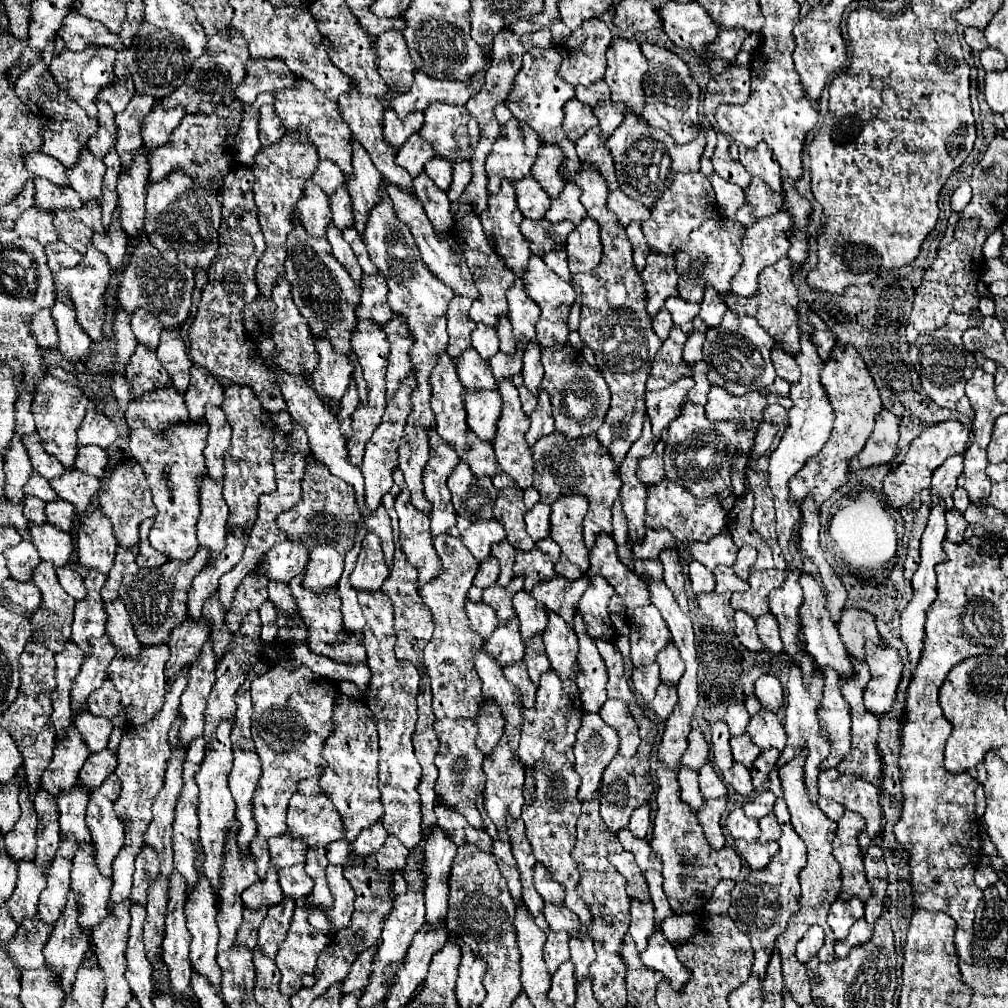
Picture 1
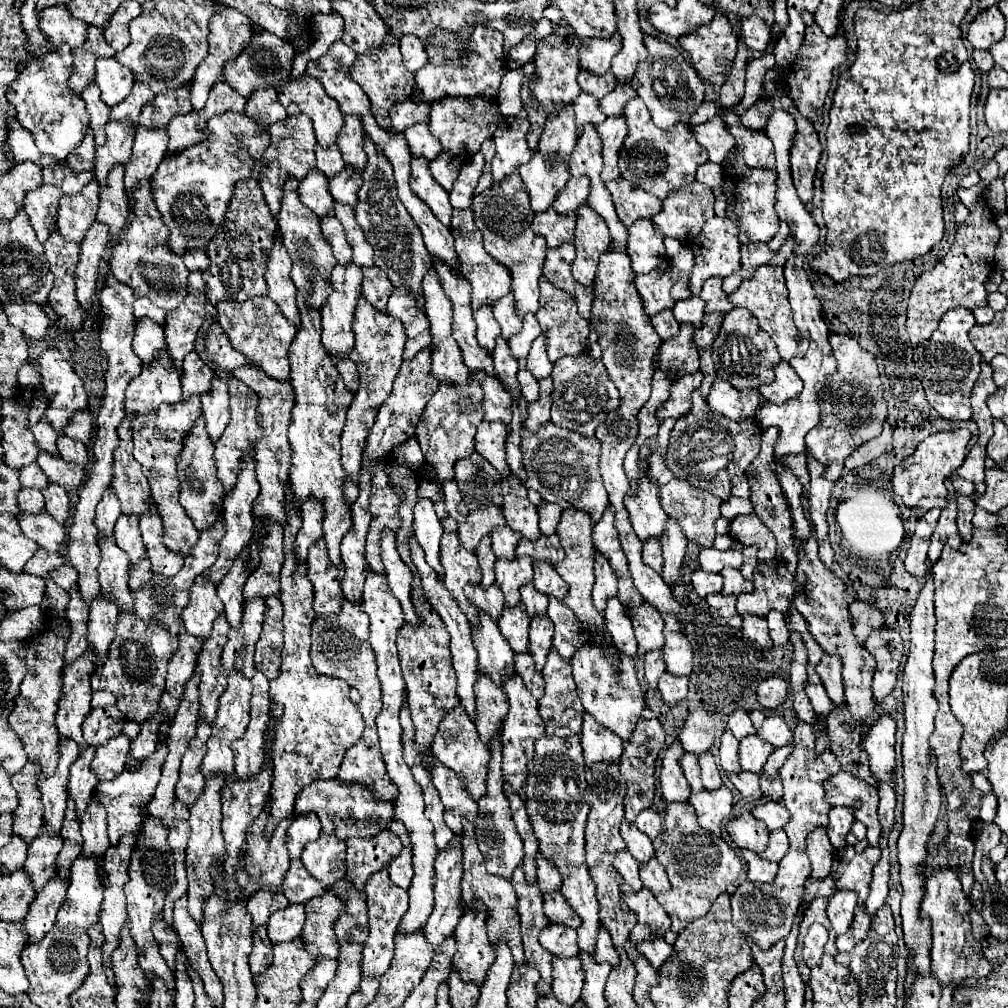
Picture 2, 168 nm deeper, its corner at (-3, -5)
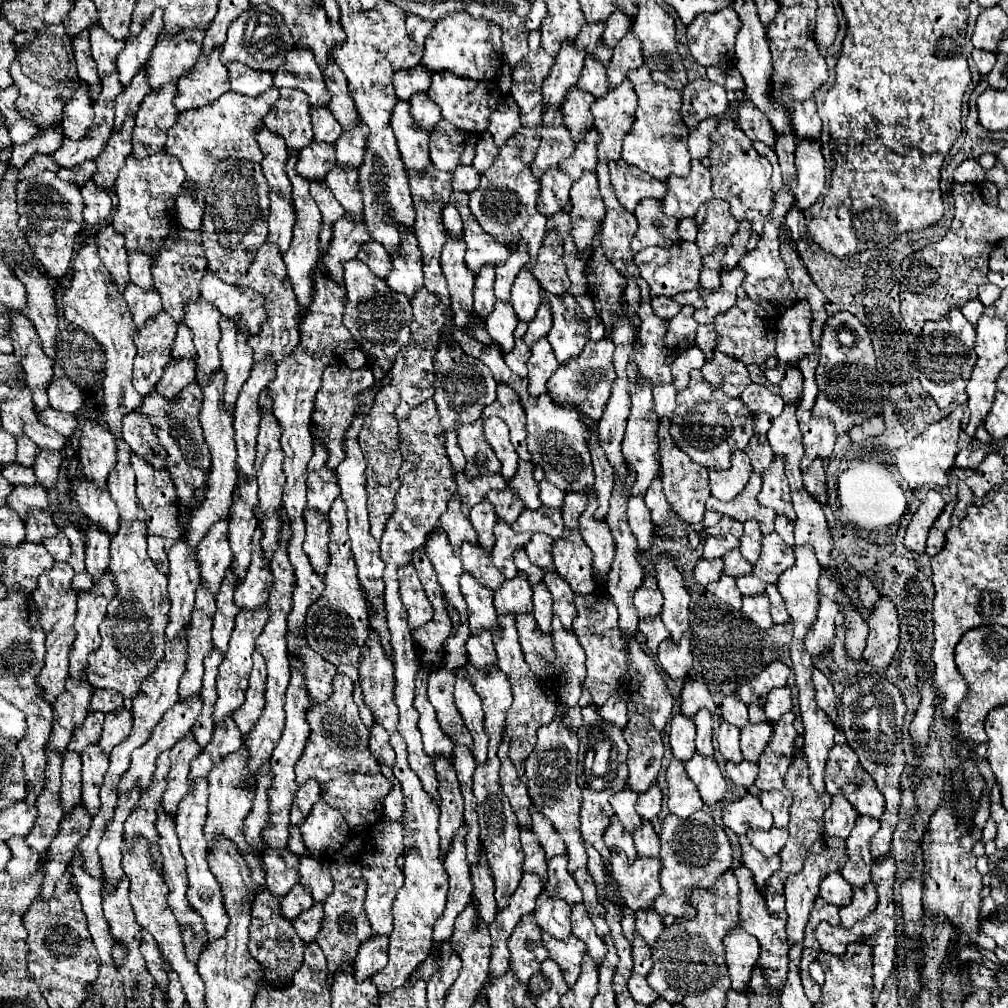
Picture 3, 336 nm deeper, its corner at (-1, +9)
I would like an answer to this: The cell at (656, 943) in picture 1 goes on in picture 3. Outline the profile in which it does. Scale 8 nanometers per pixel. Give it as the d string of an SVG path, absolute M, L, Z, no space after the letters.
M652 910L652 912L636 912L636 932L650 944L654 946L658 936L662 934L662 918Z

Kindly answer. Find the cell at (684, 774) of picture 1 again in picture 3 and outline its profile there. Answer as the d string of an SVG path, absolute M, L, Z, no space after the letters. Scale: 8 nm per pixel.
M676 714L670 722L670 746L672 746L672 754L674 758L688 762L694 754L694 734L696 734L696 726L692 720L682 718L680 714Z

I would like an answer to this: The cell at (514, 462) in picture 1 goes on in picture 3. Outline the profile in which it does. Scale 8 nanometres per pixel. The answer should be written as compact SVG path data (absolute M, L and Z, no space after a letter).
M496 302L494 312L486 318L486 330L488 330L490 338L498 342L498 346L502 348L502 354L506 354L506 352L510 352L510 348L514 348L516 324L518 324L518 316L516 316L514 308L510 308L510 304Z

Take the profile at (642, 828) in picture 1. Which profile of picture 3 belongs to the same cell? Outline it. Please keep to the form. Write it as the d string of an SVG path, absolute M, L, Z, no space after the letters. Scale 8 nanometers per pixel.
M652 784L646 792L642 792L642 794L638 796L636 812L638 812L640 818L652 820L654 816L658 816L660 806L662 806L662 792L660 792L658 784Z

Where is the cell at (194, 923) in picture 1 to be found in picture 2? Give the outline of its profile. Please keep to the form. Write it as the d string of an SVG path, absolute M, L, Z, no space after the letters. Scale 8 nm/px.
M206 778L204 790L200 794L200 798L190 806L190 840L188 840L188 848L186 848L186 866L188 866L188 912L192 914L192 918L196 918L198 924L202 924L204 920L204 904L206 898L210 898L214 894L214 884L212 884L212 876L210 876L210 864L214 860L224 858L226 846L224 846L224 838L222 838L222 830L220 830L220 822L222 822L222 804L220 804L220 790L222 790L224 782L220 782L220 778Z

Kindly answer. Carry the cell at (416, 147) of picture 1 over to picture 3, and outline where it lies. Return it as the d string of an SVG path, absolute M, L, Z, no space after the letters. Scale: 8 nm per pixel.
M418 94L410 100L410 112L412 112L412 118L418 124L418 128L422 128L428 134L442 120L442 116L438 112L438 106L426 94Z

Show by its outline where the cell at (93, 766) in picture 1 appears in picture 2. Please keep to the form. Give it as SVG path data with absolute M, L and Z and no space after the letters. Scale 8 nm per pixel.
M126 734L110 738L104 746L96 750L96 756L92 760L92 772L98 776L100 782L112 780L120 772L124 772L128 750L130 750L130 738Z

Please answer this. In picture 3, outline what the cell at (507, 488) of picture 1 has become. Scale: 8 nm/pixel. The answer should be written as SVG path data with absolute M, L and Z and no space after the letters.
M520 460L516 476L508 482L508 488L524 502L526 510L536 510L542 504L538 498L538 484L534 482L532 472L534 472L534 464Z

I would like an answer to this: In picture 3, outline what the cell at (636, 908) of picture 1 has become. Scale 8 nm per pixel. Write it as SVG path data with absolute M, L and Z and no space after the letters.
M612 852L612 878L620 886L620 894L624 904L632 910L652 910L656 896L662 894L658 872L658 860L642 860L638 858L634 864L628 864L622 852Z

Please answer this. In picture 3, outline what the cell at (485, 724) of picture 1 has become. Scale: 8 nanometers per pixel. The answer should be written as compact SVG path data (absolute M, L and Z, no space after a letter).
M482 632L482 636L472 636L466 642L468 648L468 656L470 662L482 672L488 674L488 666L496 664L496 652L494 652L494 644L492 644L492 636L490 632Z

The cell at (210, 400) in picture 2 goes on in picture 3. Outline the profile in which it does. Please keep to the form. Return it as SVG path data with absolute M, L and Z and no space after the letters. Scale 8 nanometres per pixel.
M198 300L186 308L184 324L194 334L194 346L198 352L196 368L198 368L198 384L204 386L212 380L212 376L220 370L220 312L206 300Z

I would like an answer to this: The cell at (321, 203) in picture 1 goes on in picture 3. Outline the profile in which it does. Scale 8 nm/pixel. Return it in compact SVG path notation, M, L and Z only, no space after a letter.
M312 142L298 152L296 174L308 182L326 184L326 174L334 168L334 146Z

